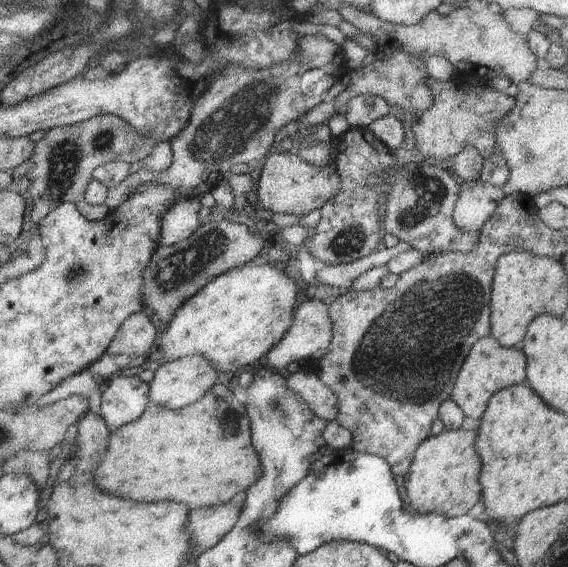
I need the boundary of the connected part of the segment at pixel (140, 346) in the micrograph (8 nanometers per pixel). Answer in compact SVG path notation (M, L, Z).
M149 311L133 314L124 322L108 353L113 356L127 354L134 359L155 352L161 331L156 329L154 319L155 316Z

